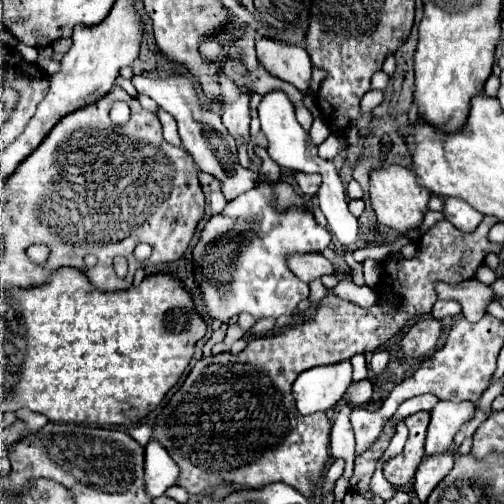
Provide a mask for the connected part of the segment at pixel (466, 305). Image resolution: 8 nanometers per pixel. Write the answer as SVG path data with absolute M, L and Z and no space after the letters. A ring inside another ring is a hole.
M476 278L460 282L456 288L448 284L436 284L438 298L454 298L462 304L462 314L466 320L476 322L486 314L486 308L492 300L496 300L496 294L490 286L478 282Z

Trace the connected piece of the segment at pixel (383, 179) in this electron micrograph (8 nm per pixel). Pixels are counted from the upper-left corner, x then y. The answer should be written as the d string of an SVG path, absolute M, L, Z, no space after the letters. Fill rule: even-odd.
M398 164L386 166L386 168L378 168L370 172L370 204L372 210L378 218L380 226L388 226L400 234L406 234L412 228L418 228L424 220L424 214L428 212L428 200L430 200L430 192L422 186L416 184L416 176Z

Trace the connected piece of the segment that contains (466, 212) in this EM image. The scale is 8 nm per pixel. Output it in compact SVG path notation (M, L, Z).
M446 198L444 200L444 208L442 208L444 218L456 226L462 232L472 232L476 230L476 226L482 222L484 214L474 210L470 204L466 204L460 198Z

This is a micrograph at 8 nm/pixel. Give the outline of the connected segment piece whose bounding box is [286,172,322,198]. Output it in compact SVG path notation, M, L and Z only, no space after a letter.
M286 172L286 176L294 176L296 178L296 182L298 182L298 186L300 186L300 190L302 190L302 194L304 196L314 196L316 192L318 192L318 188L320 188L320 182L322 182L322 178L320 178L320 174L304 174L304 172Z

